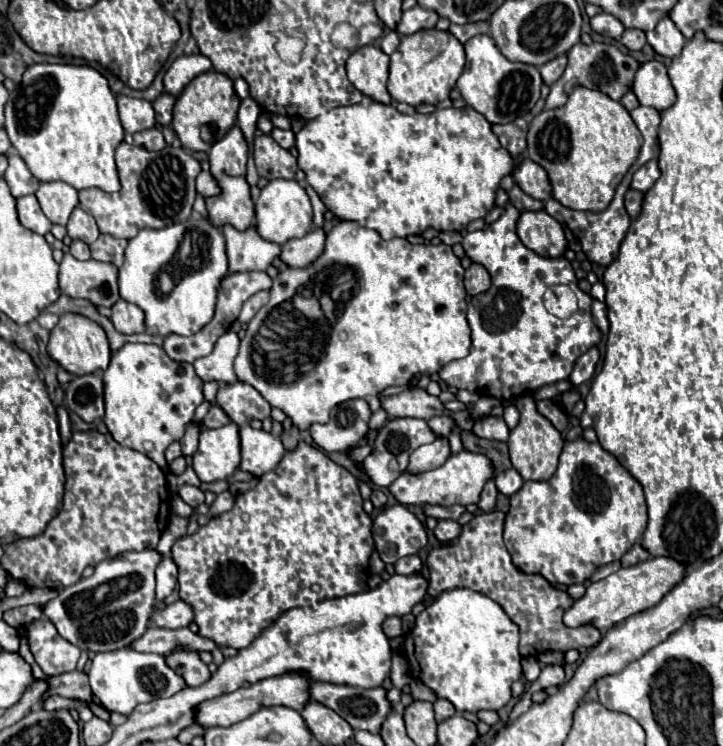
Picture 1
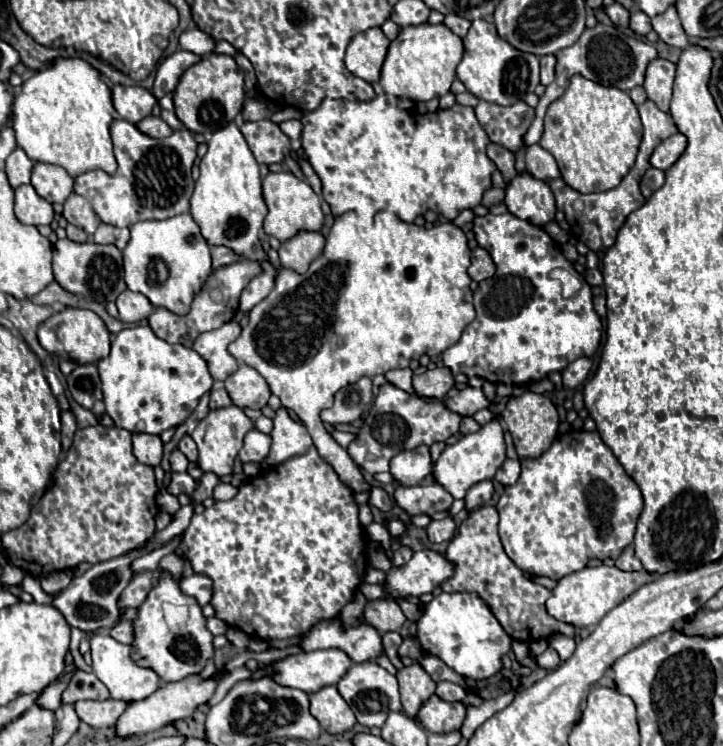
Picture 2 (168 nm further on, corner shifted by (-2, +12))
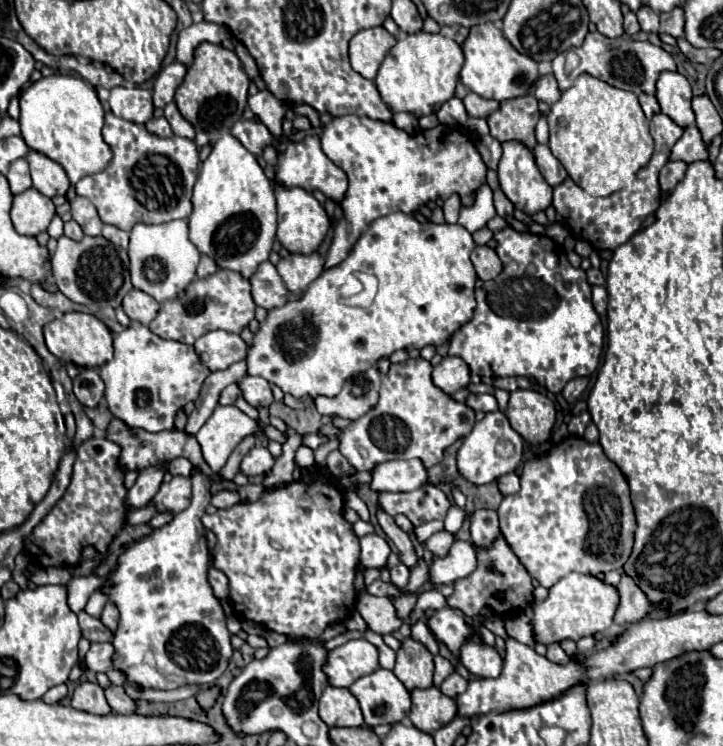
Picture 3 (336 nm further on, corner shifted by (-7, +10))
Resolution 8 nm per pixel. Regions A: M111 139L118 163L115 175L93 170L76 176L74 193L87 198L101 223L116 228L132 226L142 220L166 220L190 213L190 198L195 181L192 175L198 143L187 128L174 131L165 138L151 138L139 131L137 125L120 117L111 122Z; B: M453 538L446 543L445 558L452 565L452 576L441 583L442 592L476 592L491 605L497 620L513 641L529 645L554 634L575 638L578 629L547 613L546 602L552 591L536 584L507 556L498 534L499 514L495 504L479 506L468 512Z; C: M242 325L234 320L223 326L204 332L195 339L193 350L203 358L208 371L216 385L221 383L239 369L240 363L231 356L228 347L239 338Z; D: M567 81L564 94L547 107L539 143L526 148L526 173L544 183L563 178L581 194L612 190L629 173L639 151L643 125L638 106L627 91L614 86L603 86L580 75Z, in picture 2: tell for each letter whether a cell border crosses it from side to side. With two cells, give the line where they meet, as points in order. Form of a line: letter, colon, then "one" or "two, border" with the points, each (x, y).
A: one
B: one
C: one
D: two, border (538, 144), (554, 159), (560, 176)

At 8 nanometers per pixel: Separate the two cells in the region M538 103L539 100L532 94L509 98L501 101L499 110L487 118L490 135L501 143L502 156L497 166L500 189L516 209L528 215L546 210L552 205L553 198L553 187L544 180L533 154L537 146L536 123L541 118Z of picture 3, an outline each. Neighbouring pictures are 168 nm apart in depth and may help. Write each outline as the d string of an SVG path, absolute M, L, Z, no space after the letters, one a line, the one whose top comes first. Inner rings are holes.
M532 94L501 101L499 110L487 118L490 135L500 143L519 140L534 149L537 146L536 123L541 118L538 103L539 100Z
M519 140L506 141L501 143L502 156L497 166L497 176L500 189L514 207L528 215L544 211L552 205L553 187L544 180L538 168L533 149L525 146Z

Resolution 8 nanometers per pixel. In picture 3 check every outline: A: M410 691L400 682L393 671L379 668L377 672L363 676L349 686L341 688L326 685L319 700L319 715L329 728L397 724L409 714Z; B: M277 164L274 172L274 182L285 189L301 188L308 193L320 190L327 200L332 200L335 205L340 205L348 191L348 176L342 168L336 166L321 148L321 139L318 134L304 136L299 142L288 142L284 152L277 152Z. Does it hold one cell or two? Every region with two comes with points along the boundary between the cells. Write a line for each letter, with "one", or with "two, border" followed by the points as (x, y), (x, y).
A: two, border (349, 688), (349, 691), (357, 699), (365, 724)
B: one

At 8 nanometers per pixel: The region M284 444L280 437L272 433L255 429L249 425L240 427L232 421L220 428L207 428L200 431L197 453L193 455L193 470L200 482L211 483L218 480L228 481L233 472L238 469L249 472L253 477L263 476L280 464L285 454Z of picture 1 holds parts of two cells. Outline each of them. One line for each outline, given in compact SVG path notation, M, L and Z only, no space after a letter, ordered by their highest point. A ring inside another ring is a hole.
M231 421L220 428L200 431L198 450L192 460L200 482L230 480L241 462L240 426Z
M249 425L240 427L240 456L238 469L249 472L253 477L263 476L280 464L285 454L280 437L272 433L255 429Z

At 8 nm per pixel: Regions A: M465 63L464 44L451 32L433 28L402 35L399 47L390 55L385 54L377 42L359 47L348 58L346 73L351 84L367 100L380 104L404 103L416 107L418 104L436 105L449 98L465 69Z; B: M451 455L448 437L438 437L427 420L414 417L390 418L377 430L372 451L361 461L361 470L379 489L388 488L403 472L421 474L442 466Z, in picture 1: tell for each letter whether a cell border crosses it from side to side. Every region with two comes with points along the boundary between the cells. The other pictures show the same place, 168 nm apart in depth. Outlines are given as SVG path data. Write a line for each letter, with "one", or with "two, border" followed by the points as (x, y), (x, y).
A: two, border (390, 55), (386, 90), (392, 102)
B: two, border (438, 439), (417, 447), (410, 454), (404, 469), (405, 471)

